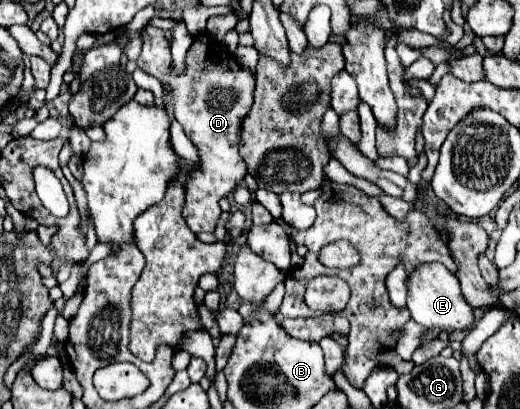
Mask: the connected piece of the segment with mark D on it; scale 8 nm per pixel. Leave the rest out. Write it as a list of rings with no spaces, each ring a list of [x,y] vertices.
[[[143,29],[143,51],[137,65],[149,75],[157,77],[163,85],[163,101],[171,95],[175,119],[183,125],[185,135],[199,151],[201,165],[195,169],[187,183],[187,199],[183,205],[183,219],[187,227],[197,235],[201,231],[213,233],[221,215],[219,199],[235,191],[239,181],[247,175],[247,165],[239,155],[239,131],[241,119],[251,111],[255,75],[251,69],[237,63],[231,53],[219,53],[219,43],[207,35],[195,37],[187,51],[185,71],[177,73],[171,65],[171,51],[167,51],[167,39],[161,29]]]

